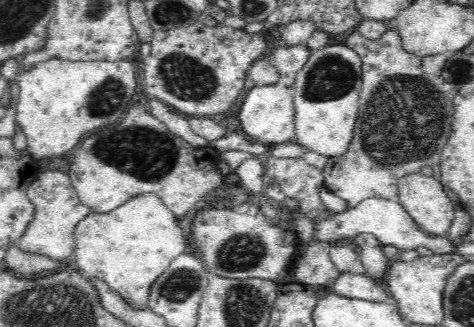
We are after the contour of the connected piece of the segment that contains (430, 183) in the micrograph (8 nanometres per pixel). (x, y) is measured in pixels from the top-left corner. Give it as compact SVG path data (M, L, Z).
M404 174L396 180L397 201L412 216L424 233L447 235L457 208L444 192L444 186L432 176Z

